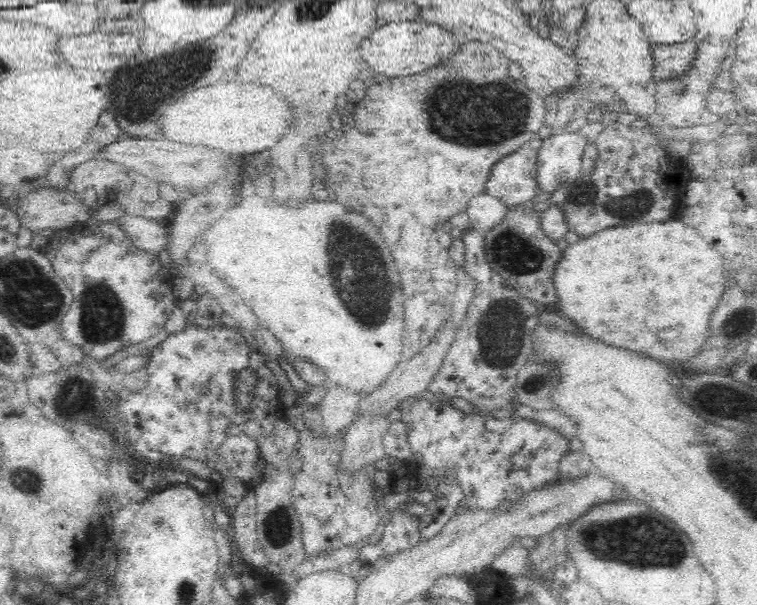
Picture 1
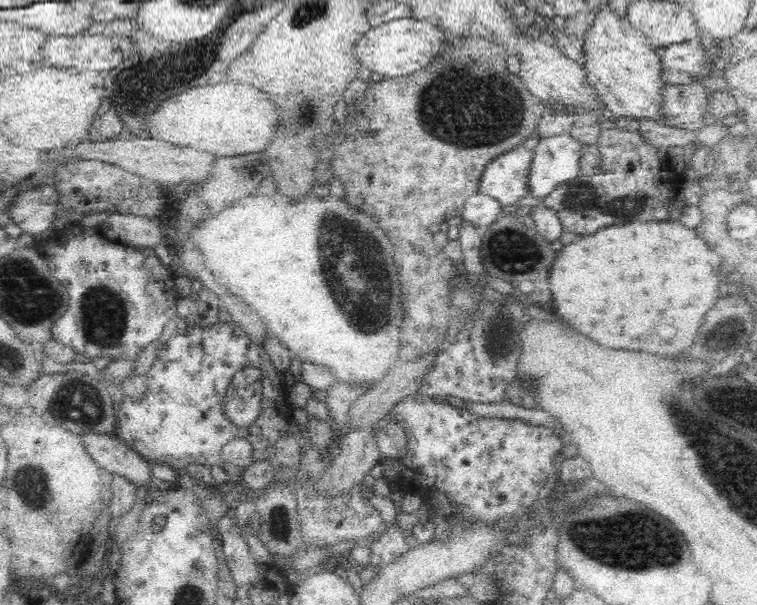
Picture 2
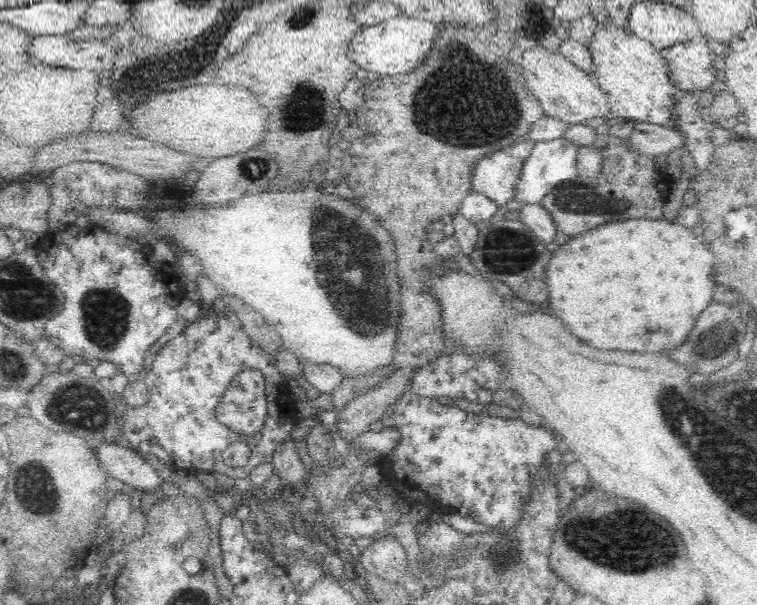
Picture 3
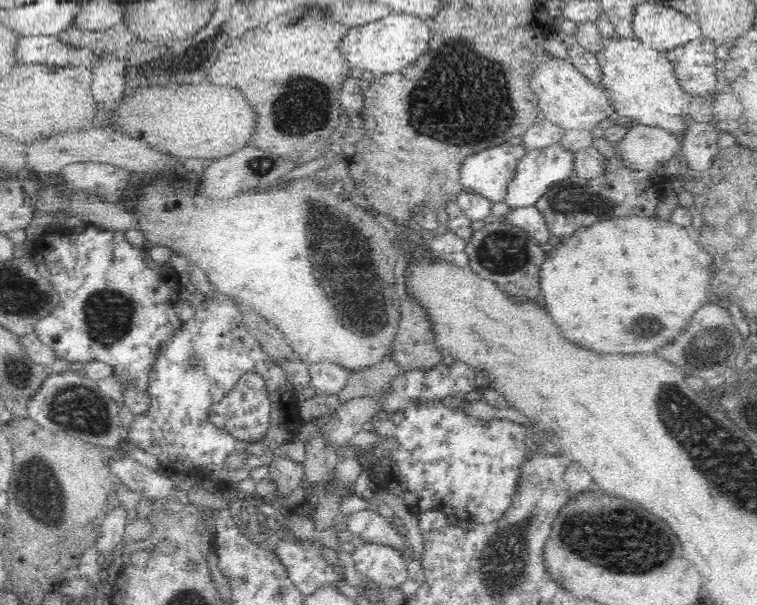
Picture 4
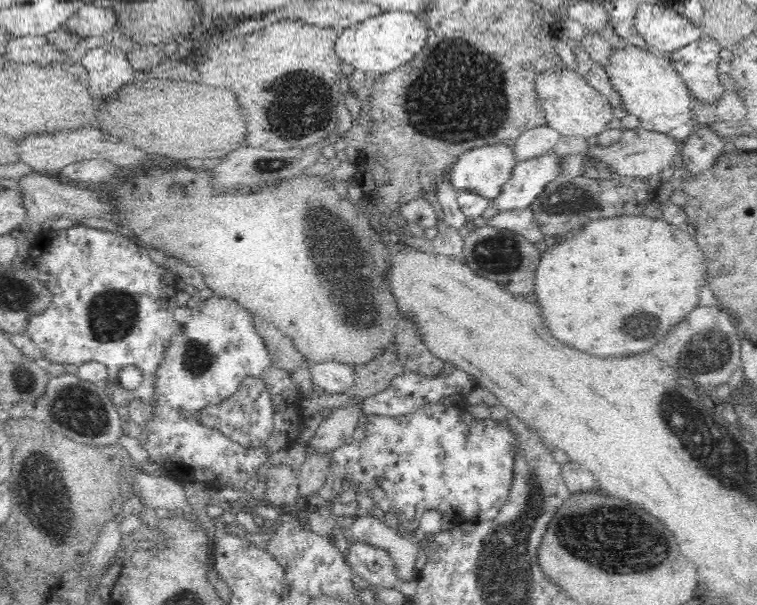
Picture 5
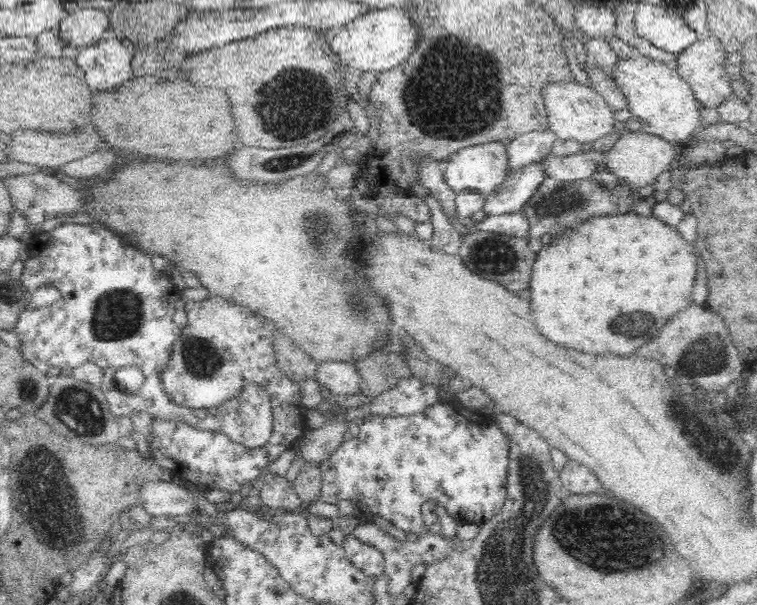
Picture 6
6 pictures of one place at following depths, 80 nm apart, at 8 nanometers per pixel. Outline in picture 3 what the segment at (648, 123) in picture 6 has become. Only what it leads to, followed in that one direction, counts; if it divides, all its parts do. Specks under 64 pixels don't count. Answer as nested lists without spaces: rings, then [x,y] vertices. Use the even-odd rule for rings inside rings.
[[[608,16],[605,23],[597,23],[588,51],[591,54],[589,74],[607,96],[613,121],[649,122],[675,128],[670,112],[679,89],[667,79],[666,61],[649,40],[638,37],[630,27],[614,24]]]

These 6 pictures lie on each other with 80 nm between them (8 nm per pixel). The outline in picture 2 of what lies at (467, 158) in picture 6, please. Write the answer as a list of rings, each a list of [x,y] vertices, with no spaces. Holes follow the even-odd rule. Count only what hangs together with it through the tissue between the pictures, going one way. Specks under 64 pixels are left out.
[[[533,135],[490,162],[482,176],[480,193],[498,200],[506,210],[524,208],[532,199],[530,168],[540,141]]]

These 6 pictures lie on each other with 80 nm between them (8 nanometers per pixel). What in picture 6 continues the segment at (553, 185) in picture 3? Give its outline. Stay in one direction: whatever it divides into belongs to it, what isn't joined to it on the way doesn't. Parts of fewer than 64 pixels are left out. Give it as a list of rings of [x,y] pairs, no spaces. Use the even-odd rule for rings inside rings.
[[[544,159],[531,162],[526,166],[510,169],[508,179],[497,189],[496,194],[487,198],[483,211],[487,216],[496,216],[521,212],[546,181],[546,163]]]

